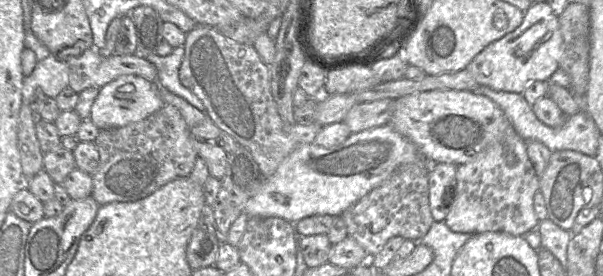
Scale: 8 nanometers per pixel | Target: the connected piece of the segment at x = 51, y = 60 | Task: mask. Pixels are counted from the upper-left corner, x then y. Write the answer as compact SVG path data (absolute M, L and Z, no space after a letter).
M53 54L38 61L33 72L23 79L22 104L31 104L34 92L41 88L46 96L55 98L68 87L68 65Z

